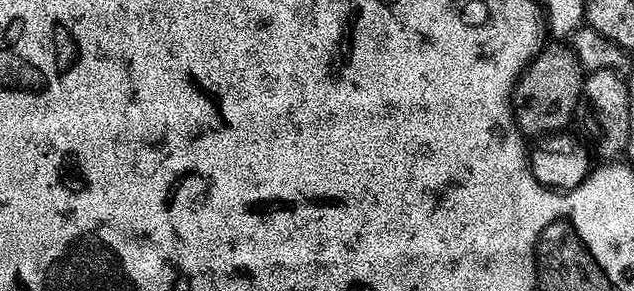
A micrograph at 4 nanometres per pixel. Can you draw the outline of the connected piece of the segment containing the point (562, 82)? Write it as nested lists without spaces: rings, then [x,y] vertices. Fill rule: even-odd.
[[[544,44],[515,85],[515,122],[524,135],[546,135],[566,130],[570,126],[567,124],[570,123],[571,116],[575,117],[580,108],[585,70],[570,44],[555,44],[559,45]]]

